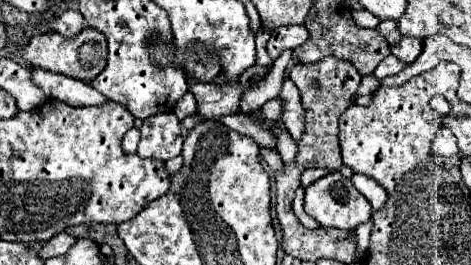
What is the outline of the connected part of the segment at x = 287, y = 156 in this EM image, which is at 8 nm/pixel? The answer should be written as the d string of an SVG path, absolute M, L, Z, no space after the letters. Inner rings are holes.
M268 127L268 129L276 135L276 141L278 141L278 153L280 153L282 161L284 161L286 165L292 163L298 151L296 143L292 141L292 137L290 137L286 131L276 131L276 129L272 129L272 127Z

